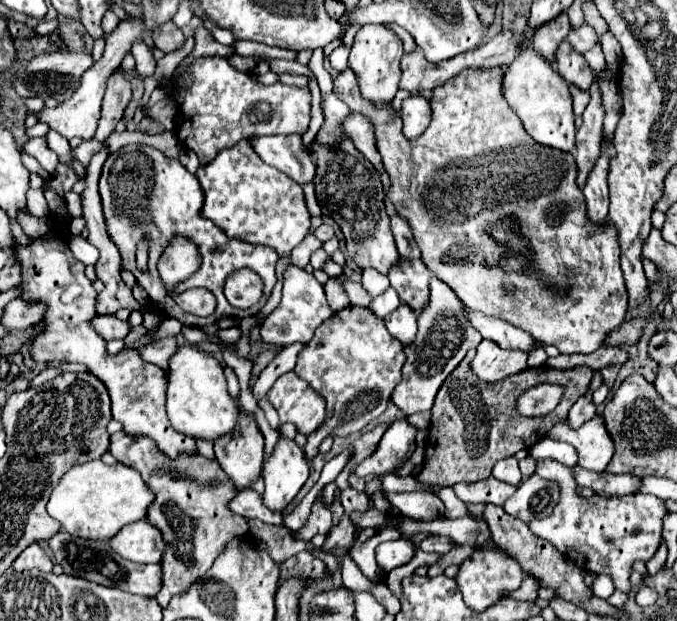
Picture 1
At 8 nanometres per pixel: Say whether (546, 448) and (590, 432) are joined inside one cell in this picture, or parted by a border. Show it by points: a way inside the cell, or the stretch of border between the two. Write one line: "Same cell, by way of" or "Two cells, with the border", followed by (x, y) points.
Two cells, with the border (546, 436), (549, 439), (572, 445), (577, 452), (577, 466)

